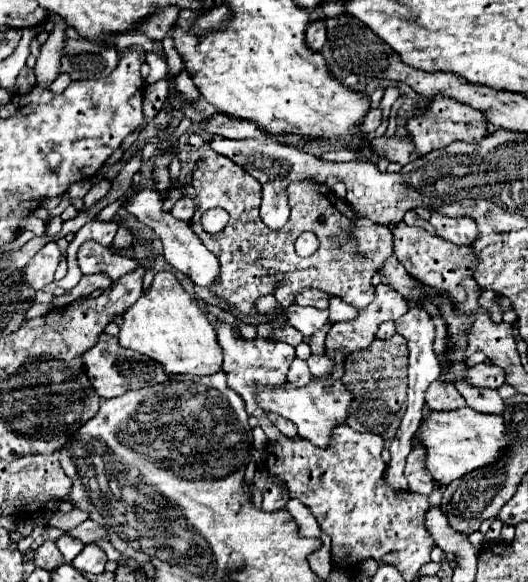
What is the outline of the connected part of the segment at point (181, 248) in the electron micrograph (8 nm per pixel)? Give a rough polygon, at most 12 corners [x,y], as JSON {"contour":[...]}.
{"contour":[[137,189],[127,211],[163,241],[165,259],[201,287],[217,257],[189,223],[161,209],[153,189]]}

